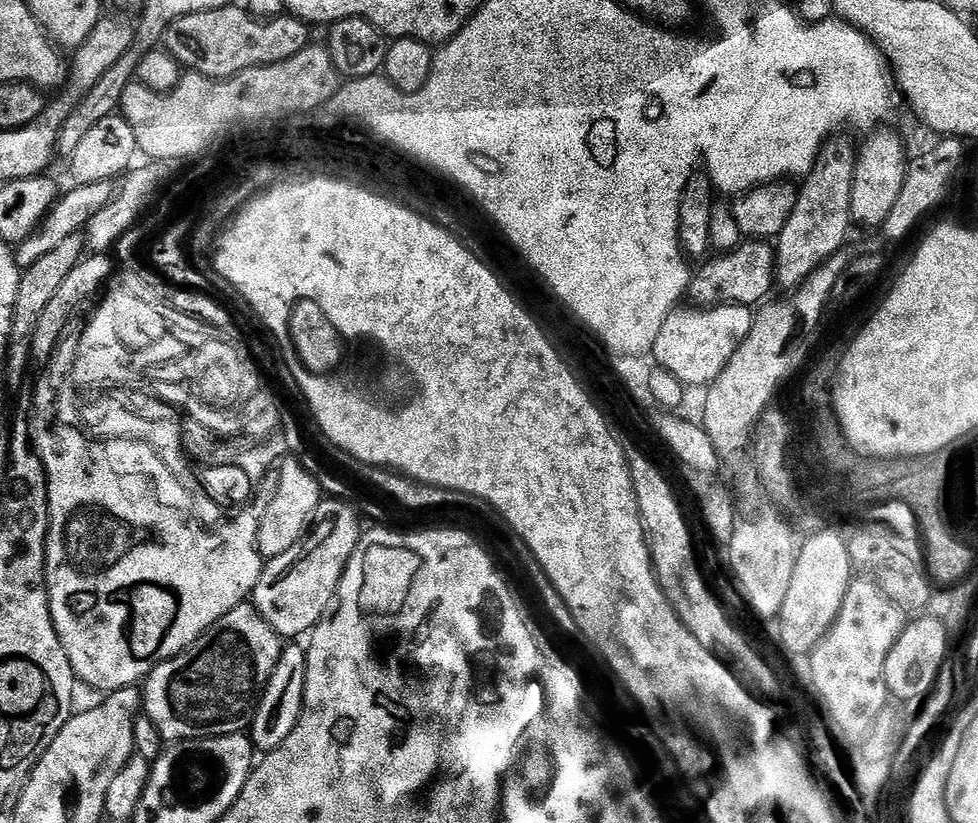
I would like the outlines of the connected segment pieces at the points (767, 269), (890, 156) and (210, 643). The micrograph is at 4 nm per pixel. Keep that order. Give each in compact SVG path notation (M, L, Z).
M744 242L739 248L732 249L715 257L717 260L709 259L701 272L697 271L693 275L690 285L690 296L693 296L695 303L700 306L715 306L718 304L746 304L749 306L759 305L767 301L773 295L772 288L777 287L776 282L776 258L774 248L768 242Z
M876 132L864 148L859 149L854 174L854 194L852 195L852 218L857 225L864 228L879 229L890 218L890 210L894 210L894 202L898 202L898 194L908 177L910 156L904 153L904 144L896 132Z
M245 602L239 604L234 610L230 610L223 616L218 623L210 626L202 633L193 644L190 645L185 652L180 652L177 656L171 656L168 660L163 660L157 664L156 668L150 673L142 684L142 712L147 719L154 722L154 726L158 726L158 730L164 736L165 741L179 742L181 740L205 740L207 736L229 736L235 732L243 733L245 730L251 729L252 720L256 716L256 708L260 704L260 697L265 688L268 686L268 679L274 674L276 663L280 661L282 651L282 638L275 630L266 622L266 618L262 618L262 614L256 609L255 604Z

